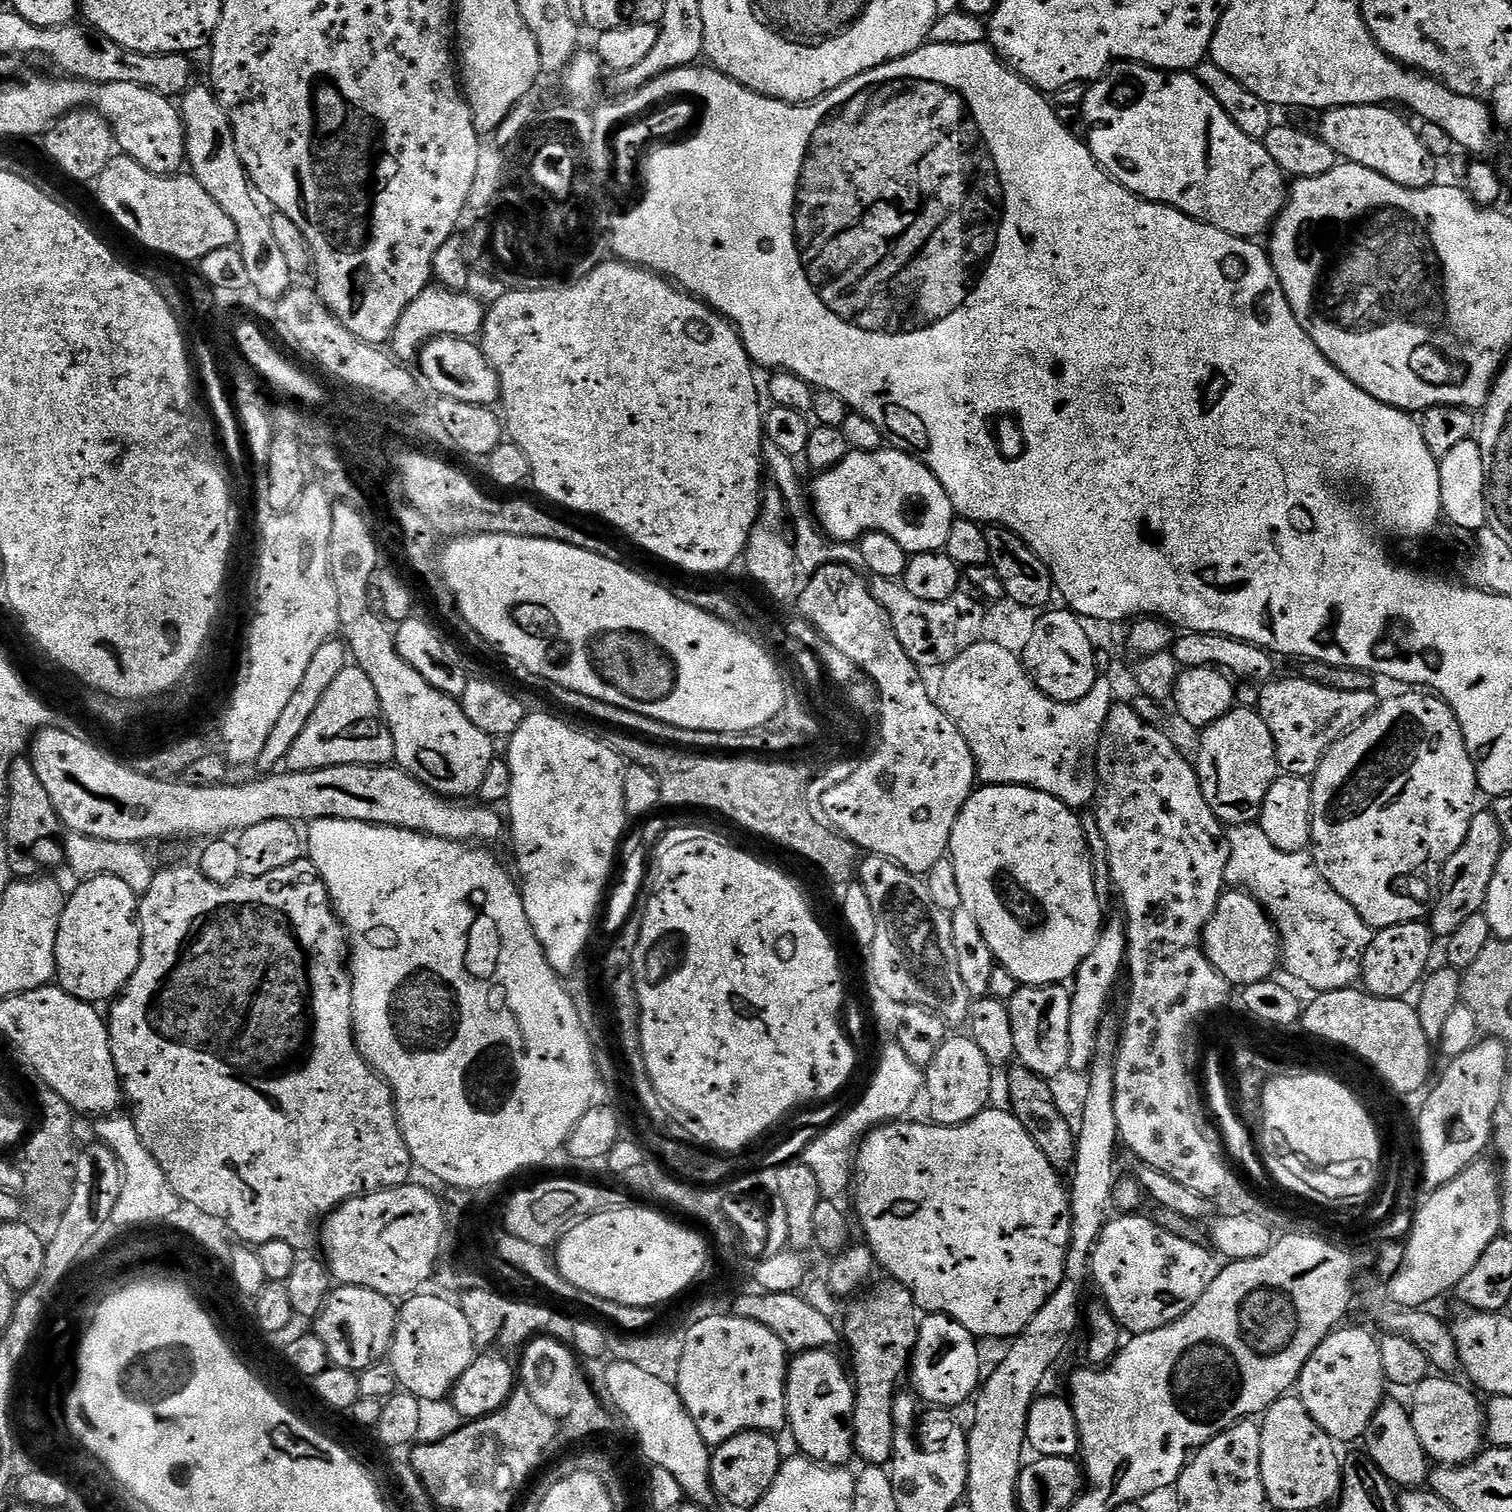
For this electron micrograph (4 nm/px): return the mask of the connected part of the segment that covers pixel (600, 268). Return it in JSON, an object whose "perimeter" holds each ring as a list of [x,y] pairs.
{"perimeter":[[[608,258],[608,261],[606,261],[606,262],[605,262],[605,264],[603,264],[603,262],[600,262],[600,263],[597,263],[597,264],[596,264],[596,265],[595,265],[595,267],[593,267],[593,268],[592,268],[592,269],[591,269],[591,271],[589,271],[589,272],[592,272],[592,273],[590,273],[590,274],[589,274],[589,276],[584,276],[584,277],[582,277],[582,278],[581,278],[581,280],[576,280],[576,281],[574,281],[574,282],[573,282],[573,284],[568,284],[568,285],[566,285],[566,286],[565,286],[565,288],[561,288],[561,286],[555,286],[555,287],[554,287],[554,288],[552,288],[552,289],[530,289],[530,290],[528,290],[528,291],[521,291],[521,290],[508,290],[508,291],[507,291],[507,292],[506,292],[506,294],[505,294],[505,296],[504,296],[504,297],[502,297],[502,298],[500,298],[500,299],[499,299],[499,300],[498,300],[498,301],[495,301],[495,302],[493,302],[493,303],[492,303],[492,305],[490,305],[490,307],[489,307],[489,308],[488,308],[488,309],[487,309],[487,311],[485,311],[485,313],[484,313],[484,329],[483,329],[483,330],[481,330],[481,331],[480,331],[480,334],[479,334],[479,337],[478,337],[478,343],[479,343],[479,345],[480,345],[480,348],[481,348],[481,350],[483,350],[483,351],[484,351],[484,356],[485,356],[485,358],[487,358],[487,360],[488,360],[488,361],[489,361],[489,362],[490,362],[490,366],[491,366],[491,367],[492,367],[492,369],[493,369],[493,370],[495,370],[495,371],[496,371],[496,373],[497,373],[497,374],[498,374],[498,378],[499,378],[499,379],[500,379],[500,398],[499,398],[499,403],[500,403],[500,404],[501,404],[501,405],[503,405],[503,404],[504,404],[504,408],[503,408],[503,407],[502,407],[502,419],[503,419],[503,422],[504,422],[504,426],[505,426],[505,429],[506,429],[506,436],[507,436],[507,439],[508,439],[508,440],[509,440],[509,441],[511,441],[511,443],[514,443],[514,444],[517,444],[517,445],[518,445],[518,447],[519,447],[519,448],[520,448],[520,449],[521,449],[521,450],[522,450],[522,454],[526,454],[526,458],[527,458],[527,459],[528,459],[528,461],[529,461],[529,462],[530,462],[530,470],[531,470],[531,471],[532,471],[532,475],[531,475],[531,477],[530,477],[530,484],[533,484],[533,486],[534,486],[534,487],[536,487],[536,488],[537,488],[537,490],[538,490],[538,491],[540,491],[540,492],[541,492],[541,494],[542,494],[542,495],[544,495],[544,496],[545,496],[545,498],[546,498],[546,499],[548,499],[548,500],[553,500],[553,502],[554,502],[554,503],[556,503],[556,504],[561,504],[561,506],[562,506],[562,507],[564,507],[564,508],[569,508],[569,510],[570,510],[570,511],[572,511],[572,512],[585,512],[585,514],[586,514],[586,515],[588,515],[588,516],[597,516],[597,518],[598,518],[598,519],[600,519],[600,520],[605,520],[605,522],[606,522],[606,523],[608,523],[608,524],[613,524],[613,526],[614,526],[614,527],[616,527],[616,528],[617,528],[617,530],[618,530],[618,531],[620,531],[620,532],[625,532],[625,534],[626,534],[626,535],[628,535],[628,536],[629,536],[629,538],[630,538],[630,539],[632,539],[632,540],[633,540],[633,542],[634,542],[634,543],[636,543],[636,544],[637,544],[637,546],[638,546],[638,547],[640,547],[640,548],[645,548],[645,550],[646,550],[646,551],[648,551],[648,552],[649,552],[649,554],[650,554],[650,555],[652,555],[652,556],[657,556],[657,558],[658,558],[658,559],[660,559],[660,560],[665,560],[665,562],[666,562],[666,563],[668,563],[668,564],[673,564],[673,566],[674,566],[674,567],[676,567],[676,568],[685,568],[685,570],[686,570],[686,571],[688,571],[688,572],[701,572],[701,574],[702,574],[702,575],[704,575],[704,576],[708,576],[708,575],[710,575],[710,574],[711,574],[711,572],[724,572],[724,571],[726,571],[726,570],[727,570],[727,568],[728,568],[728,567],[730,567],[730,566],[731,566],[731,564],[732,564],[732,563],[734,563],[734,562],[735,562],[735,560],[736,560],[736,563],[737,563],[737,561],[739,561],[739,560],[740,560],[740,559],[741,559],[741,557],[743,557],[743,554],[744,554],[744,547],[745,547],[745,546],[747,546],[747,544],[748,544],[748,535],[749,535],[749,534],[750,534],[750,530],[751,530],[751,529],[752,529],[752,527],[753,527],[753,526],[754,526],[754,522],[755,522],[755,521],[756,521],[756,515],[757,515],[757,514],[759,514],[759,513],[760,513],[760,498],[761,498],[761,495],[762,495],[762,483],[761,483],[761,484],[760,484],[760,472],[761,472],[761,473],[762,473],[762,457],[761,457],[761,444],[762,444],[762,443],[763,443],[763,441],[764,441],[764,440],[765,440],[765,437],[764,437],[764,414],[765,414],[765,409],[764,409],[764,408],[763,408],[763,407],[761,407],[761,408],[760,408],[760,396],[761,396],[761,400],[762,400],[762,392],[761,392],[761,389],[760,389],[760,392],[759,392],[759,390],[758,390],[758,389],[756,389],[756,376],[755,376],[755,374],[754,374],[754,373],[752,373],[752,371],[754,371],[754,365],[753,365],[753,363],[752,363],[752,359],[750,359],[750,357],[749,357],[749,356],[748,356],[748,352],[747,352],[747,351],[746,351],[746,350],[745,350],[745,349],[744,349],[744,343],[743,343],[743,342],[742,342],[742,338],[741,338],[741,337],[740,337],[740,334],[739,334],[739,332],[737,332],[737,331],[736,331],[736,325],[735,325],[735,324],[732,324],[732,323],[731,323],[731,322],[729,322],[729,321],[728,321],[728,320],[727,320],[727,318],[725,318],[725,316],[721,316],[721,315],[720,315],[720,313],[718,313],[718,312],[716,312],[716,311],[714,311],[714,309],[712,309],[712,307],[710,307],[710,305],[708,305],[708,304],[706,304],[706,303],[704,303],[704,301],[703,301],[703,300],[698,300],[698,299],[696,299],[696,297],[694,297],[694,296],[691,296],[691,295],[690,295],[690,293],[688,293],[688,292],[686,292],[686,291],[683,291],[683,290],[681,290],[681,289],[680,289],[680,288],[679,288],[679,287],[676,287],[676,286],[673,286],[673,285],[672,285],[672,284],[671,284],[671,283],[669,283],[669,281],[668,281],[668,280],[667,280],[667,279],[665,279],[665,277],[662,277],[662,276],[660,276],[660,275],[659,275],[659,274],[658,274],[658,273],[657,273],[657,272],[649,272],[649,271],[648,271],[648,269],[647,269],[647,268],[637,268],[637,267],[636,267],[636,265],[634,265],[634,264],[629,264],[629,263],[627,263],[627,262],[625,262],[625,261],[623,261],[623,260],[621,260],[621,259],[619,259],[619,258]]]}

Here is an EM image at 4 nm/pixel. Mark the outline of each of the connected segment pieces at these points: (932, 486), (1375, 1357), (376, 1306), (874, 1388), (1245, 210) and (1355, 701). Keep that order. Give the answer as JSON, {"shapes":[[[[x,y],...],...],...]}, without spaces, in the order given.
{"shapes":[[[[885,446],[877,452],[849,451],[838,466],[828,472],[821,472],[810,484],[811,511],[821,529],[835,541],[856,542],[868,532],[890,534],[898,546],[908,553],[939,552],[946,546],[946,538],[950,538],[950,526],[954,519],[952,503],[942,490],[942,482],[934,478],[934,474],[921,460],[917,460],[911,452],[901,452],[899,448]]],[[[1344,1327],[1333,1330],[1310,1354],[1298,1381],[1298,1395],[1310,1418],[1337,1442],[1359,1441],[1386,1396],[1379,1339],[1364,1328]]],[[[353,1284],[333,1287],[324,1309],[315,1317],[314,1333],[325,1343],[329,1361],[354,1373],[374,1366],[391,1353],[398,1308],[389,1297]]],[[[888,1278],[875,1286],[868,1294],[857,1297],[842,1324],[842,1336],[846,1338],[852,1354],[852,1377],[856,1389],[855,1417],[852,1419],[853,1449],[871,1467],[887,1465],[893,1454],[894,1424],[893,1402],[898,1391],[897,1382],[911,1363],[920,1330],[920,1310],[916,1306],[913,1292],[896,1280]]],[[[1116,62],[1099,80],[1089,83],[1086,91],[1088,93],[1084,96],[1082,111],[1088,127],[1087,146],[1091,150],[1093,158],[1096,159],[1096,163],[1126,190],[1130,190],[1134,195],[1140,196],[1144,200],[1153,200],[1156,204],[1165,204],[1176,208],[1190,218],[1201,220],[1204,224],[1214,226],[1226,234],[1241,236],[1244,240],[1260,238],[1256,236],[1262,235],[1263,232],[1265,235],[1280,217],[1280,211],[1288,203],[1290,191],[1290,184],[1284,171],[1278,166],[1278,162],[1274,162],[1274,158],[1270,158],[1270,154],[1266,154],[1261,141],[1242,134],[1242,130],[1238,130],[1238,126],[1234,126],[1230,114],[1226,114],[1226,110],[1222,110],[1222,106],[1218,106],[1214,94],[1210,94],[1210,90],[1206,90],[1206,86],[1202,86],[1202,82],[1198,82],[1198,78],[1191,71],[1165,72],[1158,68],[1150,68],[1146,64]]],[[[1273,678],[1259,689],[1258,711],[1276,743],[1280,772],[1285,776],[1315,776],[1322,758],[1347,732],[1376,709],[1378,696],[1368,688],[1331,688],[1316,680]]]]}

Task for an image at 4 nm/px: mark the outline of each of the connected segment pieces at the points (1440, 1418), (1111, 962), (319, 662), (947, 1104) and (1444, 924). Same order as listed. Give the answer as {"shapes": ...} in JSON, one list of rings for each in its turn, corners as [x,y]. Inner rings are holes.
{"shapes":[[[[1432,1374],[1410,1392],[1410,1411],[1418,1442],[1422,1442],[1429,1461],[1440,1466],[1469,1464],[1486,1444],[1486,1408],[1482,1400],[1480,1404],[1481,1397],[1467,1383],[1459,1384],[1452,1379],[1456,1378]]],[[[1116,918],[1103,925],[1094,942],[1094,950],[1086,954],[1086,962],[1078,966],[1076,975],[1070,984],[1072,993],[1072,1005],[1070,1006],[1070,1062],[1069,1069],[1074,1073],[1087,1073],[1092,1065],[1096,1039],[1100,1023],[1104,1021],[1108,1008],[1108,995],[1115,990],[1116,984],[1112,981],[1112,975],[1116,968],[1123,969],[1128,959],[1128,925],[1123,919]]],[[[333,638],[322,642],[322,646],[314,654],[314,659],[310,662],[305,676],[302,677],[298,690],[294,690],[294,695],[290,697],[290,703],[282,709],[282,714],[278,714],[278,722],[274,722],[274,730],[270,730],[270,738],[266,738],[266,746],[258,761],[258,768],[261,768],[259,770],[261,773],[271,773],[277,767],[275,764],[279,760],[280,763],[287,761],[288,751],[294,746],[294,742],[298,742],[302,730],[306,730],[306,722],[310,722],[314,710],[318,710],[318,702],[322,702],[326,690],[330,690],[334,678],[338,678],[338,674],[342,674],[342,670],[346,670],[349,666],[350,653],[348,645],[344,643],[343,639]]],[[[949,1035],[944,1045],[934,1054],[934,1058],[926,1065],[926,1091],[930,1096],[933,1124],[945,1124],[953,1128],[959,1124],[970,1122],[985,1108],[989,1107],[992,1096],[992,1075],[994,1069],[991,1062],[978,1050],[971,1036]]],[[[1491,810],[1473,811],[1470,830],[1466,830],[1466,838],[1458,850],[1446,861],[1440,871],[1439,892],[1430,908],[1430,927],[1433,937],[1447,938],[1470,918],[1470,914],[1481,911],[1486,902],[1486,894],[1490,886],[1490,878],[1494,878],[1494,870],[1504,853],[1506,841],[1502,829],[1498,827],[1498,818],[1494,818]]]]}

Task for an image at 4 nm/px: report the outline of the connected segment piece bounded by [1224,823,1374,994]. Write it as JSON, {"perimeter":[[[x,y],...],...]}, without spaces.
{"perimeter":[[[1259,823],[1255,824],[1234,824],[1227,829],[1228,849],[1230,850],[1230,858],[1226,862],[1226,874],[1224,875],[1224,883],[1228,886],[1235,886],[1237,889],[1249,892],[1251,896],[1260,903],[1260,907],[1268,913],[1269,920],[1276,927],[1276,935],[1280,938],[1280,946],[1282,949],[1283,967],[1288,967],[1288,972],[1300,984],[1305,984],[1308,988],[1313,988],[1313,993],[1342,991],[1344,988],[1351,988],[1360,979],[1360,967],[1362,966],[1362,958],[1366,954],[1366,950],[1370,946],[1374,932],[1368,927],[1368,923],[1358,914],[1358,910],[1354,910],[1354,906],[1350,906],[1350,902],[1346,902],[1346,898],[1342,898],[1342,894],[1338,894],[1330,886],[1330,882],[1326,882],[1326,878],[1322,878],[1322,874],[1318,870],[1318,866],[1314,862],[1311,851],[1303,852],[1287,852],[1286,850],[1278,850],[1278,846],[1274,846],[1274,842],[1270,842],[1270,838],[1266,838],[1266,834],[1262,834]]]}

